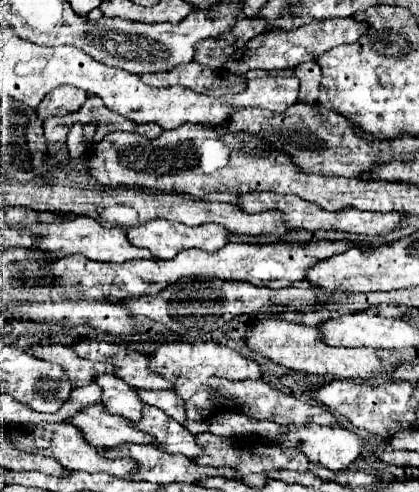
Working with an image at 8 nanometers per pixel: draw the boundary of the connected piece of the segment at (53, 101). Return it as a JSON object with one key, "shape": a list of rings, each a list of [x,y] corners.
{"shape":[[[58,86],[46,94],[42,104],[36,108],[36,114],[44,120],[48,116],[66,116],[70,112],[78,112],[78,108],[86,102],[86,92],[74,86]]]}

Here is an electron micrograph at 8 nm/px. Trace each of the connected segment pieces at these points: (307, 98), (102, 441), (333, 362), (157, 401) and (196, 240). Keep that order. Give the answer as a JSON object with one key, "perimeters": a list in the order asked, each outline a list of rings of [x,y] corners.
{"perimeters":[[[[306,62],[306,64],[298,64],[294,68],[294,74],[300,80],[300,102],[308,102],[314,104],[318,98],[318,82],[320,82],[320,66],[316,62]]],[[[102,404],[84,408],[68,422],[74,424],[82,432],[82,436],[86,440],[90,440],[90,444],[94,444],[94,446],[118,448],[124,442],[156,444],[154,436],[150,436],[148,432],[142,432],[142,430],[136,430],[132,420],[106,412],[106,408],[102,408]]],[[[266,318],[254,326],[254,330],[246,336],[248,346],[270,358],[276,364],[282,364],[290,370],[298,370],[312,376],[322,376],[326,382],[344,380],[344,378],[362,378],[370,380],[384,372],[382,358],[374,348],[330,348],[322,336],[318,326],[304,326],[294,322],[284,322],[276,318]]],[[[142,390],[140,398],[142,398],[142,402],[164,410],[168,416],[172,416],[180,424],[184,424],[188,420],[186,408],[174,390]]],[[[152,220],[146,224],[140,224],[136,228],[126,230],[130,244],[138,248],[148,248],[158,260],[168,260],[174,258],[178,252],[188,250],[188,248],[200,248],[206,252],[220,250],[228,244],[228,230],[222,228],[220,224],[202,224],[202,226],[186,226],[178,222],[166,222],[166,220]]]]}

